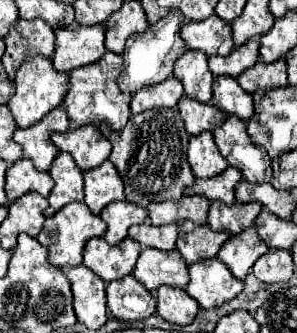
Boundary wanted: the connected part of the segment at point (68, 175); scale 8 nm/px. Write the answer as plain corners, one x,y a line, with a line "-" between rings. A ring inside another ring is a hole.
59,153
49,173
55,181
55,187
51,189
45,217
51,217
71,201
83,201
83,171
75,165
69,153

